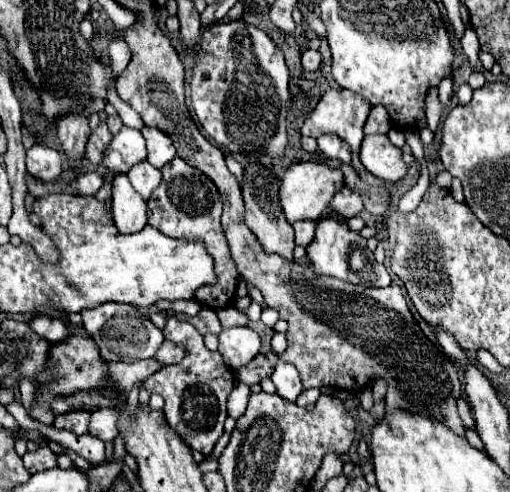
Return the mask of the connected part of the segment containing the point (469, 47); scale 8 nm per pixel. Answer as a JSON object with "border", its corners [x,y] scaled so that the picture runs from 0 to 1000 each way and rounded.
{"border":[[[916,53],[916,65],[912,65],[904,89],[908,89],[908,106],[920,118],[924,142],[927,146],[947,146],[947,134],[943,134],[943,122],[939,122],[939,81],[935,81],[935,65],[924,53]]]}

